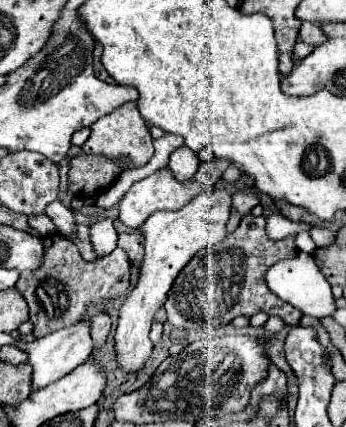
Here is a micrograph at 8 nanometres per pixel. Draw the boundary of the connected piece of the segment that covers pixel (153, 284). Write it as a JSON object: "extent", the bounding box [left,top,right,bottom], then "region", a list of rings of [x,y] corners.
{"extent":[114,190,232,372],"region":[[[228,190],[200,192],[180,210],[152,214],[146,226],[140,228],[146,236],[144,266],[140,270],[138,284],[130,290],[130,294],[126,296],[120,308],[118,328],[114,334],[116,360],[122,372],[138,372],[146,366],[152,354],[152,340],[148,338],[148,334],[150,334],[150,326],[154,322],[156,310],[164,306],[172,284],[178,278],[178,274],[184,270],[186,262],[190,262],[192,256],[200,252],[202,248],[218,244],[222,242],[222,238],[226,238],[226,222],[230,218],[230,204],[232,204],[232,194]]]}

